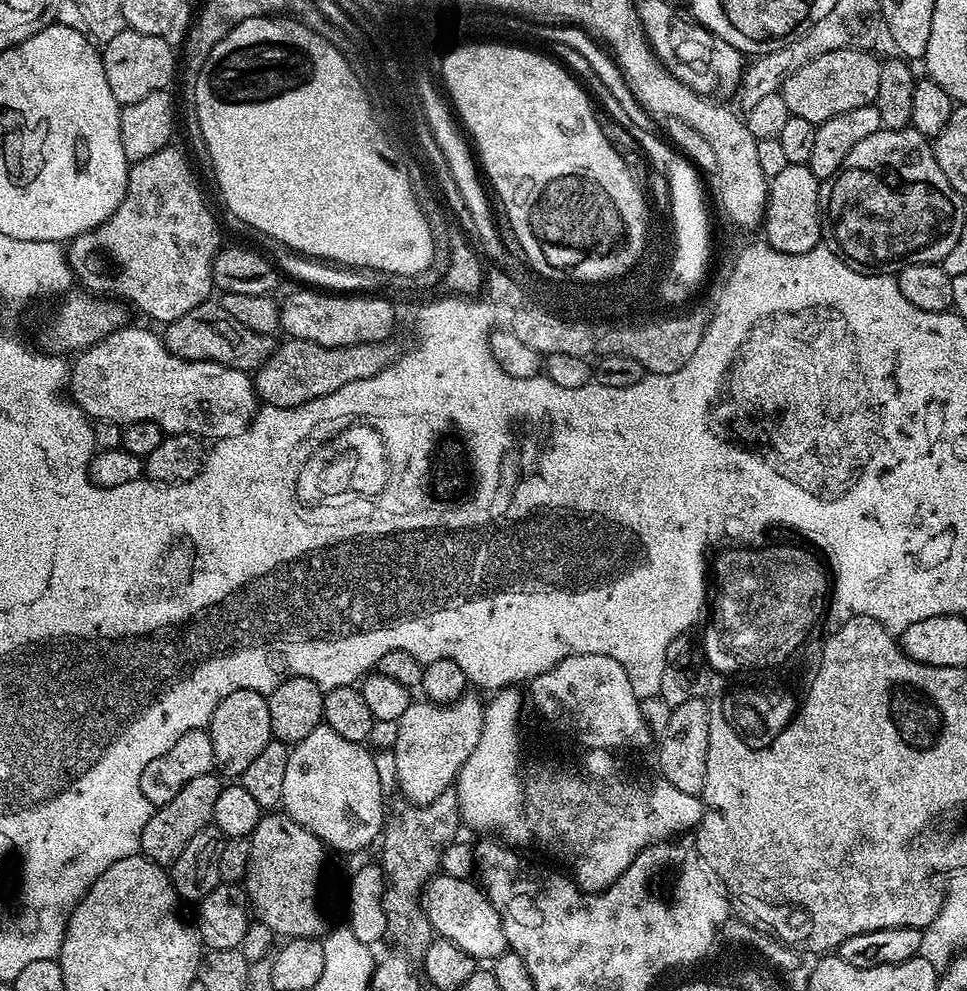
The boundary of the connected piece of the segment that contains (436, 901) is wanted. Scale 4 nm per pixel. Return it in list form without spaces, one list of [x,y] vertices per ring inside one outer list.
[[[437,874],[424,889],[422,903],[428,921],[432,923],[433,933],[454,942],[454,946],[466,950],[466,954],[470,954],[478,962],[491,962],[508,948],[498,910],[494,910],[490,898],[479,883],[471,879],[459,880]]]

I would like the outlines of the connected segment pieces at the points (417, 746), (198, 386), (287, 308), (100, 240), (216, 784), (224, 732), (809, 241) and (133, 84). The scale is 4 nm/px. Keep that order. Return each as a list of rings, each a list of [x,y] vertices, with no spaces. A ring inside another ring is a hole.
[[[465,694],[459,696],[452,704],[434,704],[431,702],[414,702],[402,714],[402,718],[395,721],[396,746],[391,749],[394,762],[397,763],[398,792],[405,801],[412,804],[428,804],[433,802],[443,791],[448,790],[460,775],[460,768],[474,754],[474,746],[478,746],[478,738],[482,734],[484,725],[484,704],[476,696]]]
[[[119,328],[97,344],[85,348],[75,360],[70,368],[66,388],[72,391],[71,403],[81,408],[84,415],[92,420],[109,420],[121,426],[149,420],[165,434],[187,434],[215,442],[246,430],[256,415],[258,397],[253,377],[249,373],[222,366],[218,362],[178,358],[166,350],[163,339],[157,333],[155,336],[144,328]]]
[[[328,290],[292,292],[280,304],[280,327],[293,340],[314,342],[318,346],[345,348],[355,344],[383,344],[396,324],[396,312],[388,300],[379,300],[376,294],[333,294]]]
[[[169,146],[129,167],[126,194],[118,210],[114,210],[114,214],[94,230],[83,232],[71,240],[66,248],[66,264],[68,268],[72,267],[73,274],[85,284],[81,285],[89,293],[107,294],[129,305],[132,303],[142,315],[157,320],[157,325],[163,326],[174,322],[174,318],[182,318],[182,314],[194,310],[211,297],[208,295],[214,292],[212,265],[221,247],[216,220],[204,205],[204,196],[196,185],[196,176],[187,158],[176,146]]]
[[[215,771],[207,772],[186,782],[186,786],[182,786],[182,790],[178,790],[178,795],[170,798],[170,802],[159,805],[144,821],[144,829],[138,841],[142,855],[161,866],[172,865],[178,854],[182,854],[186,842],[190,842],[190,838],[194,838],[198,830],[212,824],[214,806],[218,802],[221,787],[221,777]]]
[[[234,690],[234,694],[226,694],[226,698],[218,702],[206,731],[210,734],[210,742],[214,742],[216,768],[225,777],[238,778],[274,738],[267,695],[254,690]]]
[[[788,164],[782,174],[771,177],[768,204],[764,208],[763,232],[768,247],[782,254],[806,254],[821,243],[822,181],[807,164]]]
[[[125,26],[115,38],[102,45],[106,83],[110,86],[110,94],[121,106],[142,102],[146,94],[165,91],[175,76],[178,76],[178,56],[173,45],[162,38],[154,38],[154,34],[142,34],[138,30]]]

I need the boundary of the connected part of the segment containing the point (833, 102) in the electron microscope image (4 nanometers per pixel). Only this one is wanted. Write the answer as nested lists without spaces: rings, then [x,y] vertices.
[[[848,48],[830,50],[829,53],[821,54],[814,62],[807,63],[800,70],[786,78],[780,88],[780,97],[786,102],[789,113],[798,118],[806,118],[811,124],[821,124],[834,114],[842,114],[846,110],[854,110],[860,104],[865,103],[873,95],[874,89],[879,84],[879,72],[881,61],[871,51],[862,48]]]

